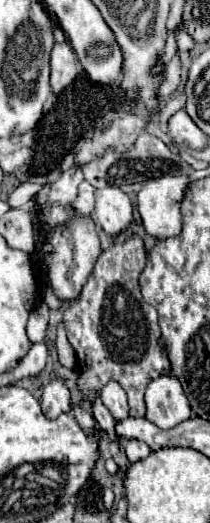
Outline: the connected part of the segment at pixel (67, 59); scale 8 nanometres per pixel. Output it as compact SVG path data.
M68 41L62 45L60 43L54 45L52 55L50 55L50 65L52 65L50 87L54 93L60 93L68 85L72 85L72 81L78 75L78 59Z

